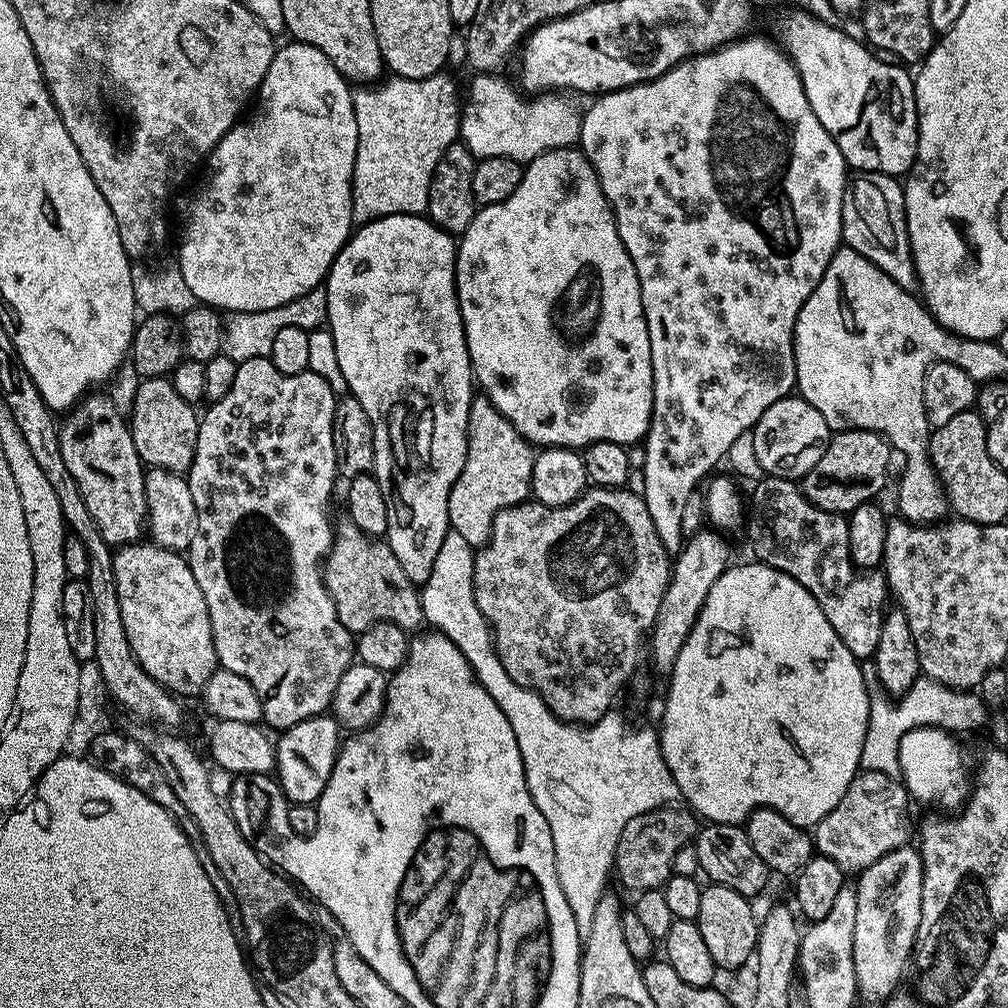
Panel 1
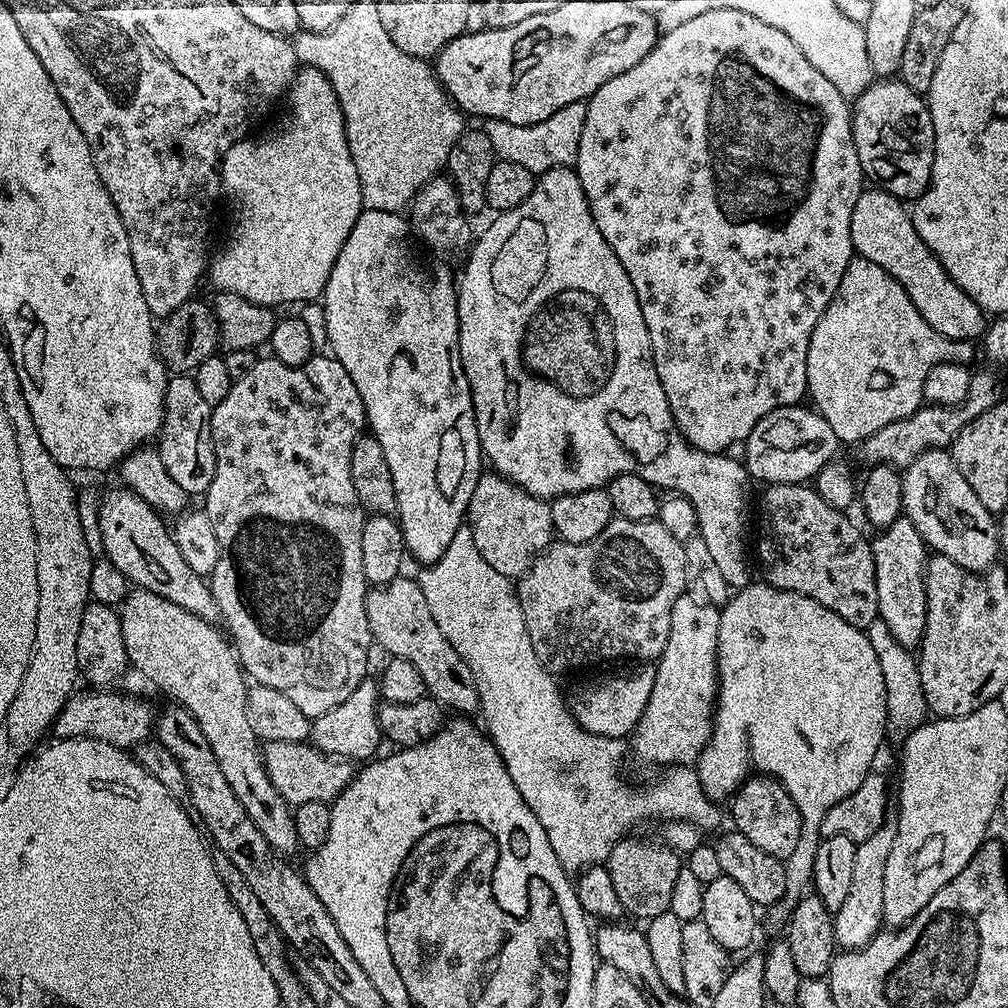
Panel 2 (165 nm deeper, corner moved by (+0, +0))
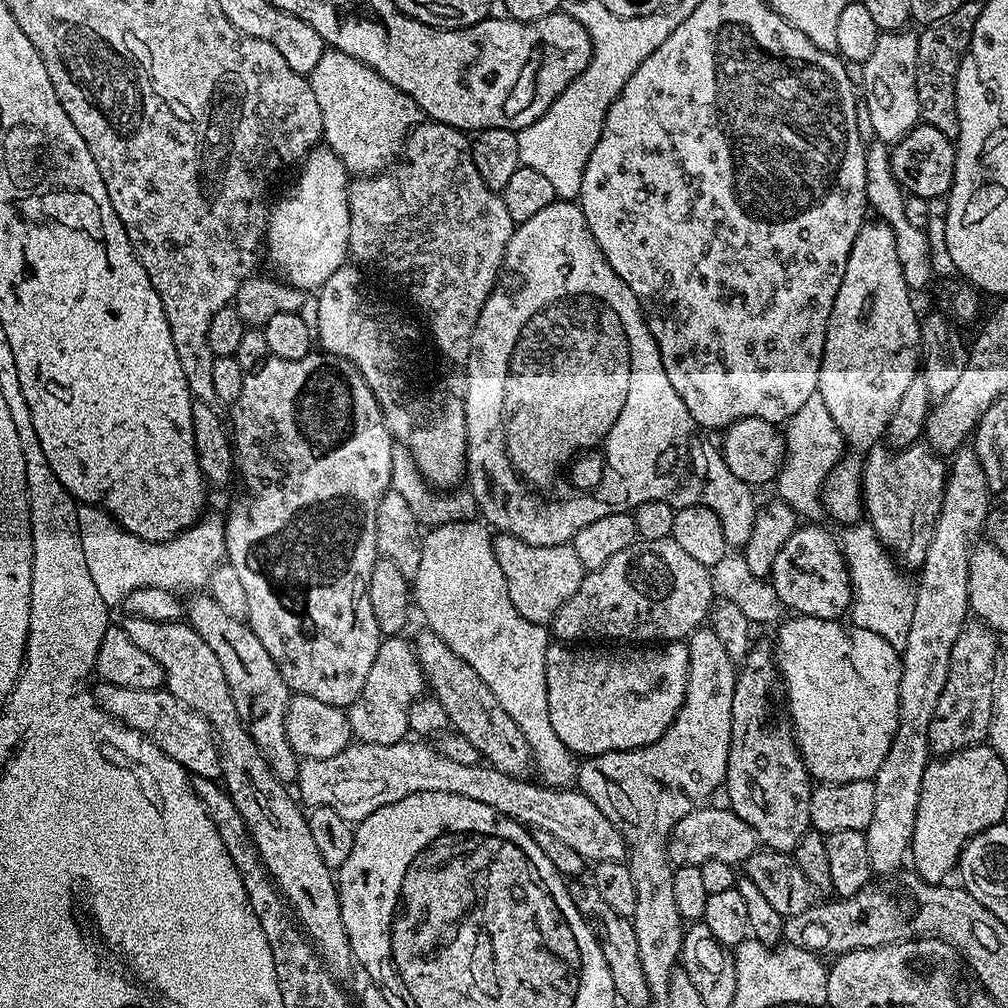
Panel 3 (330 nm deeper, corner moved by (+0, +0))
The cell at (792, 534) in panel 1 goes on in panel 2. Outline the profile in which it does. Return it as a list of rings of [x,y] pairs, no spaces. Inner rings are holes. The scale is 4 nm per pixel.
[[[770,484],[763,489],[764,497],[758,500],[758,524],[760,520],[760,541],[755,541],[754,548],[760,551],[760,564],[764,567],[763,579],[781,588],[787,592],[797,592],[806,598],[814,598],[818,602],[822,602],[822,606],[826,606],[826,610],[834,610],[838,614],[838,618],[846,618],[846,622],[850,622],[850,626],[867,630],[873,622],[878,618],[878,590],[876,589],[876,567],[874,566],[874,558],[872,557],[872,545],[869,537],[864,537],[860,533],[860,528],[854,521],[848,517],[847,511],[835,508],[830,502],[826,502],[826,498],[822,498],[815,487],[803,484]]]

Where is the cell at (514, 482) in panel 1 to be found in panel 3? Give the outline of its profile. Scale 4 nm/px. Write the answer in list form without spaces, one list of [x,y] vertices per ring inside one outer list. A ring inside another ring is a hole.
[[[500,534],[493,539],[494,558],[498,558],[498,566],[502,566],[502,574],[506,574],[506,590],[510,594],[510,602],[514,602],[514,610],[535,624],[547,625],[556,611],[580,589],[585,574],[582,558],[572,549],[571,543],[552,546],[534,546],[522,542],[516,536]]]

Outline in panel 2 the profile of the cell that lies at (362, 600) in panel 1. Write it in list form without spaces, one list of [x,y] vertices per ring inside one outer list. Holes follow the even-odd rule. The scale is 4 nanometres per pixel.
[[[401,574],[389,584],[373,587],[364,600],[373,641],[379,647],[381,644],[389,657],[402,658],[419,670],[422,682],[428,687],[427,695],[437,704],[445,709],[453,708],[456,714],[475,713],[480,707],[480,699],[470,666],[466,666],[458,650],[446,642],[446,634],[438,630],[438,622],[434,622],[434,614],[430,614],[430,605],[426,603],[426,594],[422,594],[419,579],[407,580],[406,576]]]

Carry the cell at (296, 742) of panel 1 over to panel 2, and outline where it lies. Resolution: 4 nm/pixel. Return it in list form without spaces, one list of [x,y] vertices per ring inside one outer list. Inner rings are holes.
[[[365,678],[358,686],[358,690],[354,690],[354,694],[346,698],[346,702],[338,702],[334,710],[326,710],[326,714],[312,720],[310,733],[312,747],[317,748],[319,752],[324,752],[327,756],[343,758],[349,762],[357,762],[356,760],[364,762],[375,757],[376,747],[382,744],[378,722],[378,708],[381,703],[382,697],[377,681]]]

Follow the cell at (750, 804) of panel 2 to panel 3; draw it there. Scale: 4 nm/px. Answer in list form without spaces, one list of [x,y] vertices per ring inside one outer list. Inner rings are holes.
[[[753,643],[736,674],[726,787],[732,812],[754,830],[757,841],[765,849],[791,853],[812,828],[810,798],[814,781],[796,745],[785,700],[773,645]]]

